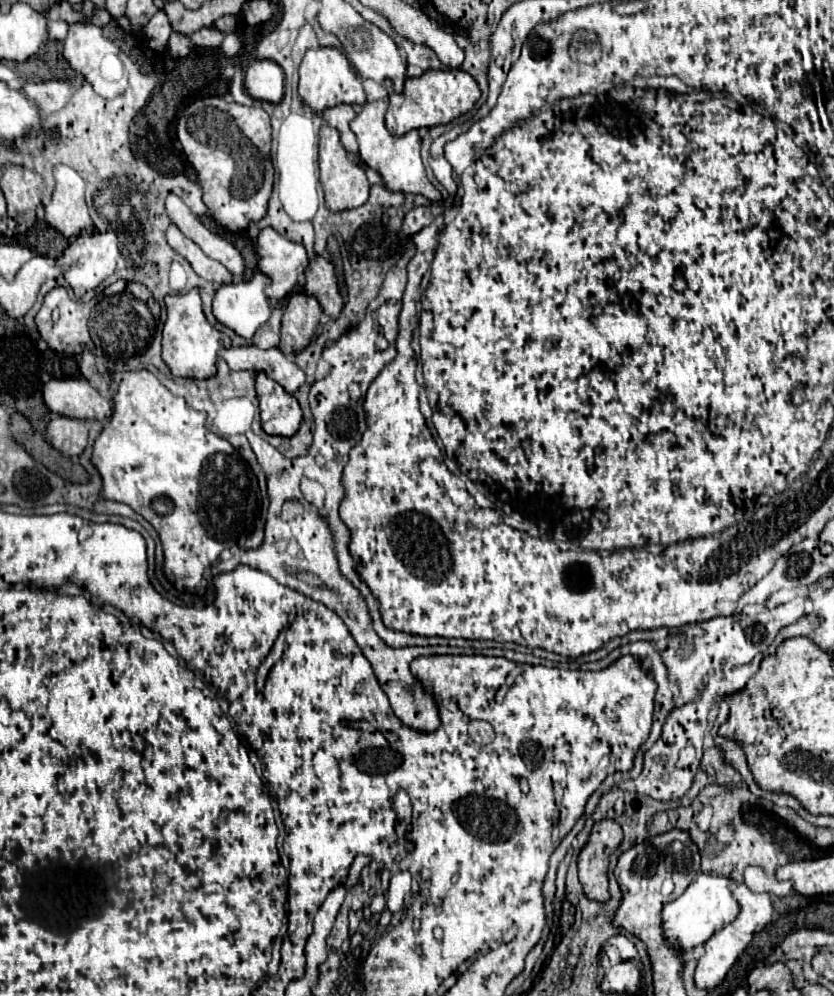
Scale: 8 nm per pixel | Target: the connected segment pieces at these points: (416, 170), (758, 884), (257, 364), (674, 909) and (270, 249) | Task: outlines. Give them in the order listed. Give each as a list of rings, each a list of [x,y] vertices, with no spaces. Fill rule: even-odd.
[[[377,100],[377,102],[367,102],[361,110],[361,114],[357,114],[351,122],[351,130],[357,134],[359,140],[359,156],[363,158],[363,162],[377,170],[383,180],[385,186],[393,192],[405,192],[405,194],[423,194],[425,198],[437,202],[441,200],[439,190],[427,180],[425,174],[425,166],[421,162],[421,138],[417,130],[411,130],[403,136],[395,136],[387,130],[385,126],[385,110],[387,110],[389,100]]]
[[[759,866],[745,868],[743,880],[753,892],[769,892],[773,896],[787,896],[791,890],[791,882],[779,882],[773,876],[767,876],[765,870]]]
[[[237,346],[237,348],[223,348],[219,356],[229,364],[231,370],[251,370],[251,372],[265,372],[269,378],[279,382],[287,392],[295,392],[303,382],[303,370],[287,360],[279,348],[261,350],[259,346]]]
[[[699,872],[697,878],[687,886],[687,890],[663,908],[663,928],[669,944],[679,948],[681,952],[689,952],[697,944],[707,942],[715,930],[721,930],[725,924],[733,922],[739,914],[739,902],[731,892],[733,884],[735,882],[727,876]]]
[[[263,228],[259,232],[257,258],[259,270],[271,278],[271,286],[265,288],[265,294],[277,300],[291,292],[309,262],[303,244],[281,236],[273,228]]]

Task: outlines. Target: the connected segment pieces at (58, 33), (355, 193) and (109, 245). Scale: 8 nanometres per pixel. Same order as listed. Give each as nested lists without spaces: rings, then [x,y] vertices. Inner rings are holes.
[[[63,20],[49,22],[49,38],[51,38],[51,40],[65,40],[67,30],[69,30],[69,24],[63,22]]]
[[[327,124],[321,126],[319,130],[319,168],[321,168],[321,184],[325,190],[325,204],[329,210],[339,212],[339,210],[349,210],[357,208],[367,202],[369,198],[369,180],[365,176],[365,170],[361,164],[355,164],[347,158],[347,150],[343,148],[339,140],[339,132]]]
[[[113,230],[107,232],[99,232],[99,234],[81,234],[77,236],[73,242],[70,242],[67,250],[63,252],[63,256],[57,260],[65,280],[69,282],[69,286],[73,288],[75,296],[81,298],[87,290],[99,286],[105,278],[109,278],[115,272],[115,264],[119,258],[119,238]]]

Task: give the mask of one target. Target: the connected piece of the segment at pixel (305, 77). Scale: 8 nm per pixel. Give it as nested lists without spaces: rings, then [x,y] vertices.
[[[335,46],[307,50],[299,66],[299,96],[315,112],[323,112],[337,104],[365,104],[367,100],[361,78],[357,78],[357,74],[351,70],[351,64],[345,52]]]

